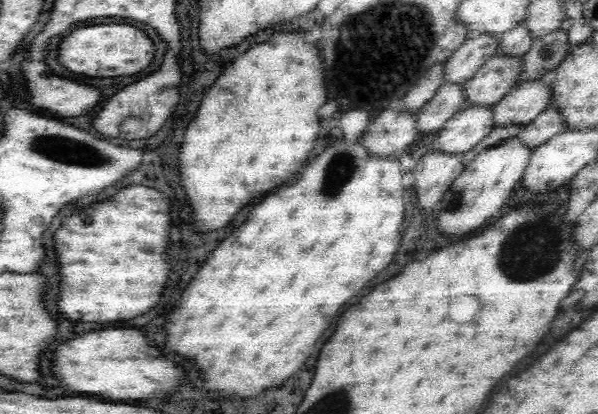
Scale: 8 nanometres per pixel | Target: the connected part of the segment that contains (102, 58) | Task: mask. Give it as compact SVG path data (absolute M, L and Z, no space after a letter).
M90 25L68 35L58 49L60 65L72 73L86 77L126 77L146 69L154 59L154 43L144 31L130 25Z

